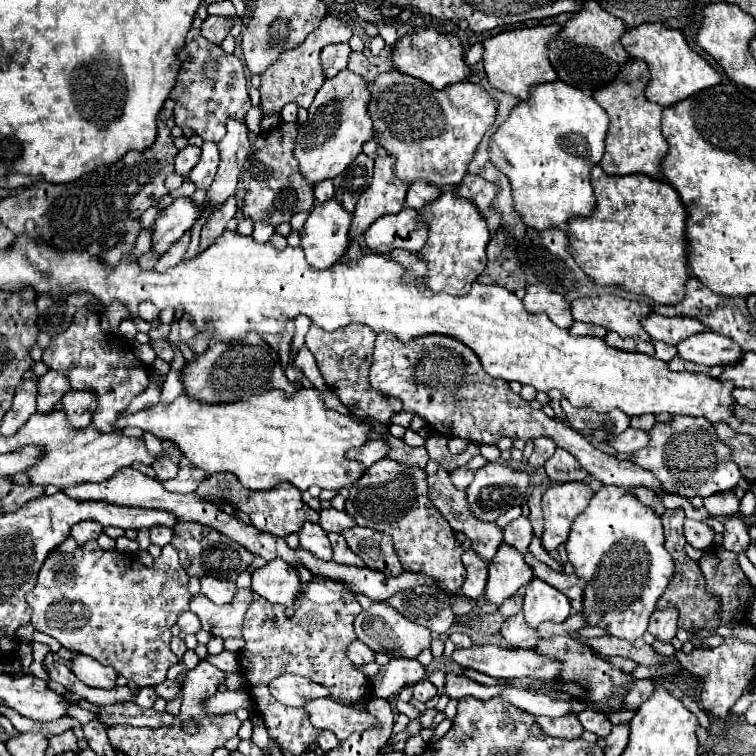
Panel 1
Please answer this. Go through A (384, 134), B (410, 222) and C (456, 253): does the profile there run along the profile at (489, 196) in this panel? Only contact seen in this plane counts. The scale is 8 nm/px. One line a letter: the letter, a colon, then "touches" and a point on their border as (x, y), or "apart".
A: touches (462, 179)
B: apart
C: touches (468, 199)

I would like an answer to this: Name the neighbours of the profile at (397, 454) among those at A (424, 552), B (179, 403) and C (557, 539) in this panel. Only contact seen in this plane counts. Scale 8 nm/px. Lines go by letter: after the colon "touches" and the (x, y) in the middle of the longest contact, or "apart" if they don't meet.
A: touches (404, 464)
B: touches (367, 433)
C: apart

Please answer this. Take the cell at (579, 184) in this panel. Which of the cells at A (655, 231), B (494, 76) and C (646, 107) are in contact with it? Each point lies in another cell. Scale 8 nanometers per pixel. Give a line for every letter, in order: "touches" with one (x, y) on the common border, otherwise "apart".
A: touches (594, 197)
B: touches (537, 85)
C: touches (608, 125)

